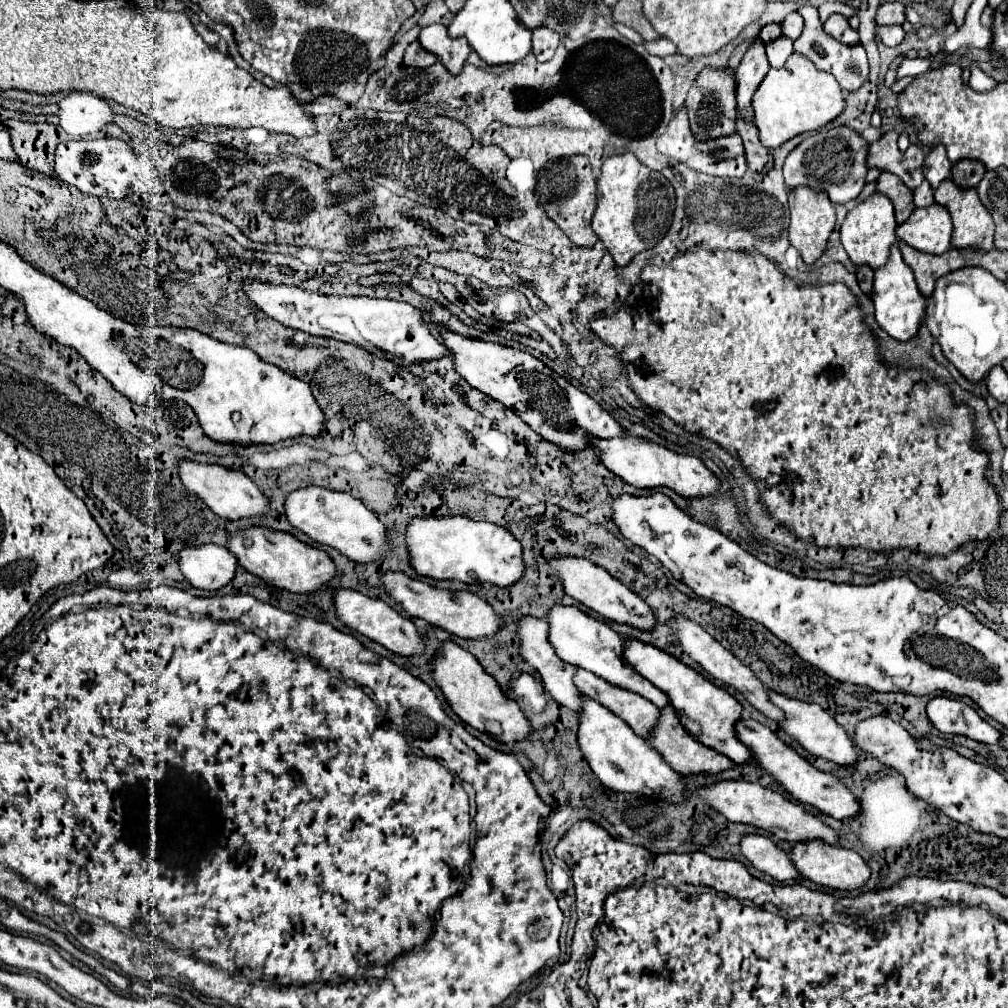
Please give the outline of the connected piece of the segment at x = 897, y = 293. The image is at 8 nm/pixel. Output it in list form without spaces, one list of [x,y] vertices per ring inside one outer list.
[[[892,245],[888,263],[874,273],[872,301],[874,301],[874,307],[876,307],[876,321],[890,337],[894,337],[896,341],[910,341],[912,337],[918,335],[918,329],[924,321],[926,297],[918,291],[916,281],[914,281],[914,273],[904,263],[898,245]]]

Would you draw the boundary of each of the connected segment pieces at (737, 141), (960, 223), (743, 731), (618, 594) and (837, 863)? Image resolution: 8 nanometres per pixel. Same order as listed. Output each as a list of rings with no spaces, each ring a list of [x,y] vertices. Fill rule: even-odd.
[[[680,109],[676,113],[676,117],[670,121],[668,133],[664,133],[664,137],[660,137],[658,141],[658,149],[662,153],[668,153],[676,159],[680,159],[684,165],[696,169],[698,173],[706,173],[706,175],[720,175],[720,177],[742,177],[746,173],[746,157],[744,157],[744,147],[742,147],[742,139],[740,135],[728,135],[728,137],[720,137],[716,141],[698,141],[694,139],[690,125],[688,125],[688,115],[686,109]]]
[[[948,179],[934,191],[934,199],[944,205],[952,217],[954,249],[994,249],[994,221],[978,199],[976,189],[956,189]]]
[[[742,719],[740,725],[736,725],[738,737],[748,743],[748,747],[754,751],[756,763],[770,773],[774,779],[778,779],[782,783],[782,787],[800,803],[808,803],[814,805],[820,813],[830,815],[834,819],[848,819],[848,817],[856,817],[860,813],[860,801],[856,799],[856,795],[832,773],[824,773],[820,769],[816,769],[812,763],[808,763],[800,753],[796,753],[790,745],[786,745],[772,729],[760,725],[754,719]]]
[[[584,557],[554,559],[554,561],[550,561],[550,569],[560,577],[564,591],[570,597],[574,597],[576,601],[584,603],[588,609],[592,609],[592,611],[600,613],[602,617],[612,619],[616,623],[626,623],[640,631],[654,631],[656,615],[654,615],[652,607],[648,603],[644,603],[634,591],[630,591],[622,581],[614,579],[606,569],[592,565],[592,561],[584,561]]]
[[[796,843],[794,849],[790,851],[790,859],[794,861],[794,865],[800,869],[800,873],[806,879],[810,879],[818,885],[824,885],[828,889],[840,889],[840,891],[860,889],[870,879],[870,867],[852,849],[832,847],[826,843],[818,843],[818,845],[816,843]]]

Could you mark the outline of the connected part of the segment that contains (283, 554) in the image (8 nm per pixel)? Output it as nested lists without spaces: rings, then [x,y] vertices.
[[[264,527],[238,531],[236,535],[230,537],[228,549],[232,553],[236,553],[238,563],[242,567],[246,567],[246,571],[258,575],[268,585],[272,585],[276,589],[286,589],[290,593],[308,595],[308,593],[316,593],[320,589],[328,589],[330,581],[338,573],[334,561],[322,549],[310,547],[310,545],[298,541],[296,537],[292,537],[290,533],[278,533],[278,531],[270,531]]]

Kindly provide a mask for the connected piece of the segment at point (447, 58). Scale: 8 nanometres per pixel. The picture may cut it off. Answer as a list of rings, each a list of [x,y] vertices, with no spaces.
[[[428,25],[420,33],[420,45],[432,53],[438,55],[438,61],[448,69],[450,75],[460,75],[462,67],[466,65],[466,59],[470,55],[470,45],[464,39],[452,41],[448,37],[448,31],[444,25]]]

